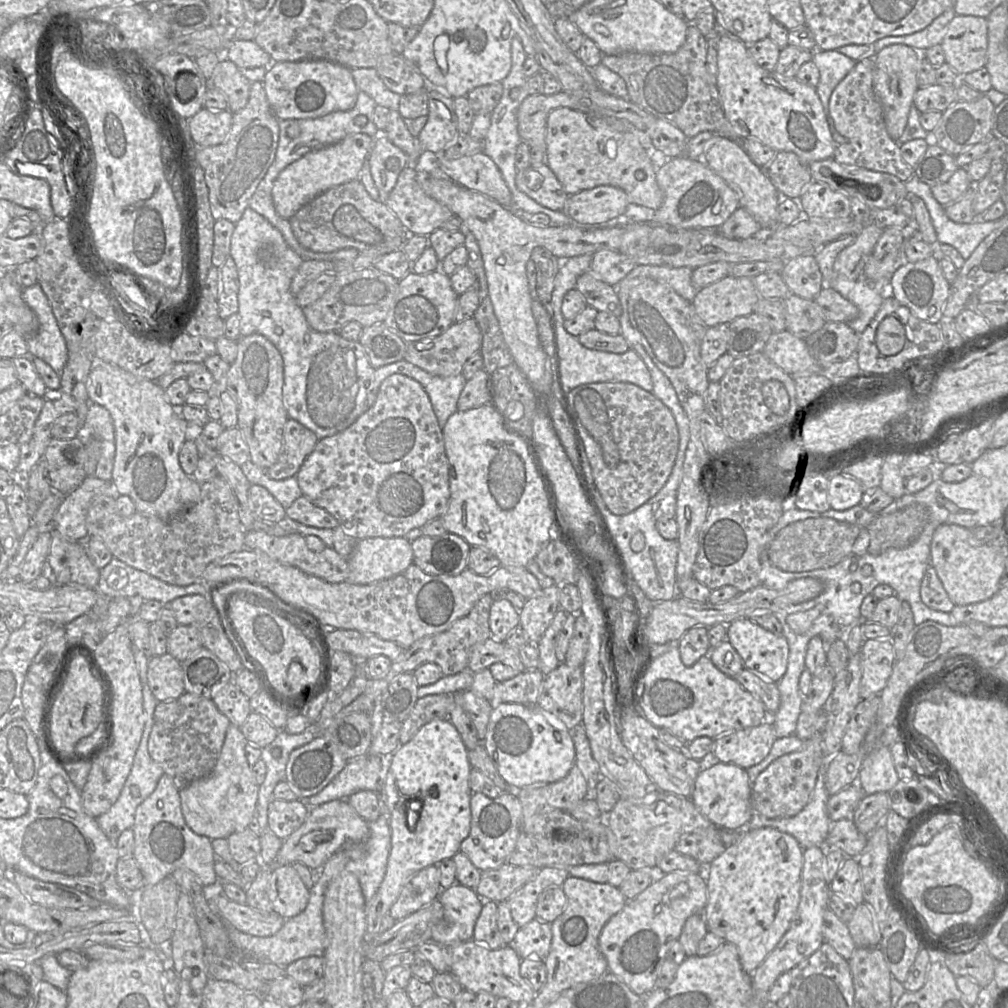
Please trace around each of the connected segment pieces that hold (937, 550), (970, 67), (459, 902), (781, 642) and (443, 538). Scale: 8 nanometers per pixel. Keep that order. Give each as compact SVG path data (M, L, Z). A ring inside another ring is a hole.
M942 524L932 536L930 564L955 605L973 604L992 597L1001 587L1005 558L1005 549L979 543L972 530L956 524Z
M956 15L940 45L945 63L960 77L984 68L988 48L986 18Z
M454 883L443 889L437 897L441 903L441 916L432 923L431 939L442 946L473 940L476 921L482 911L484 900L474 889Z
M741 618L727 625L727 641L741 656L745 669L776 683L784 676L788 664L789 644L782 634L775 634L750 618Z
M456 534L420 536L411 547L413 564L429 575L456 576L468 569L471 545Z

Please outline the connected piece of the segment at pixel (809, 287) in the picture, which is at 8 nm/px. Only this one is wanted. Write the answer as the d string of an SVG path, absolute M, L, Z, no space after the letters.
M798 256L787 261L780 275L791 294L814 300L824 288L824 279L814 256Z

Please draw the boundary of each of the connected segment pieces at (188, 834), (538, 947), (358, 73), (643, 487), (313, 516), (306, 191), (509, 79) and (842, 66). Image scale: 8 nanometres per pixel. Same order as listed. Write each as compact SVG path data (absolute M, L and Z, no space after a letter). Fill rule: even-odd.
M164 773L155 790L136 809L132 826L132 856L142 872L144 886L155 885L180 868L190 870L202 887L221 882L214 870L216 855L211 839L194 833L186 824L181 811L179 790L176 781Z
M533 919L519 928L512 946L522 959L539 959L544 961L549 955L552 943L550 923Z
M353 68L350 72L359 91L366 93L377 105L398 111L401 95L390 91L374 68Z
M590 383L565 395L565 409L590 464L594 485L612 514L633 512L663 488L674 466L679 434L671 411L651 392L630 383Z
M304 495L297 498L286 511L286 517L313 528L335 529L339 522L326 510L315 506Z
M366 133L348 135L328 147L312 151L284 168L274 181L272 200L276 212L290 219L303 205L327 189L359 179L360 172L374 144Z
M514 37L511 42L511 69L509 74L501 81L501 84L503 85L503 93L498 104L490 114L491 123L486 136L482 141L482 151L494 161L502 174L502 177L511 193L512 208L510 209L518 209L531 214L543 213L549 216L552 223L552 217L564 217L565 213L562 211L553 211L538 204L536 201L521 192L515 183L515 177L518 172L515 166L515 153L517 146L522 141L517 129L517 109L521 102L528 96L528 91L526 90L527 78L523 71L526 57L527 54L525 53L521 40L518 37Z
M836 50L819 51L812 56L820 77L815 90L827 113L829 98L837 84L851 71L856 61Z

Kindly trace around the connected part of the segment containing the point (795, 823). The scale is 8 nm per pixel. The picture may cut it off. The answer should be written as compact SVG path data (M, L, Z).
M823 758L814 790L807 805L795 816L788 818L768 818L758 812L753 813L749 823L743 828L775 828L792 835L803 849L824 846L830 832L831 821L827 814L829 794L825 786L825 772L829 758Z

